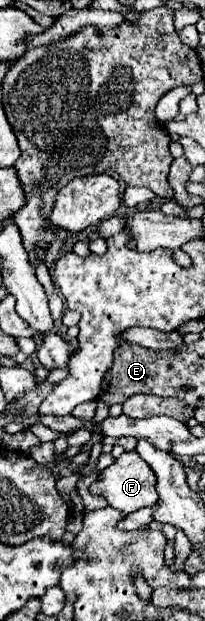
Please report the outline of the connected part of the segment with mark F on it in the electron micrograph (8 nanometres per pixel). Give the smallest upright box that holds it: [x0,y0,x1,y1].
[92,451,158,513]

